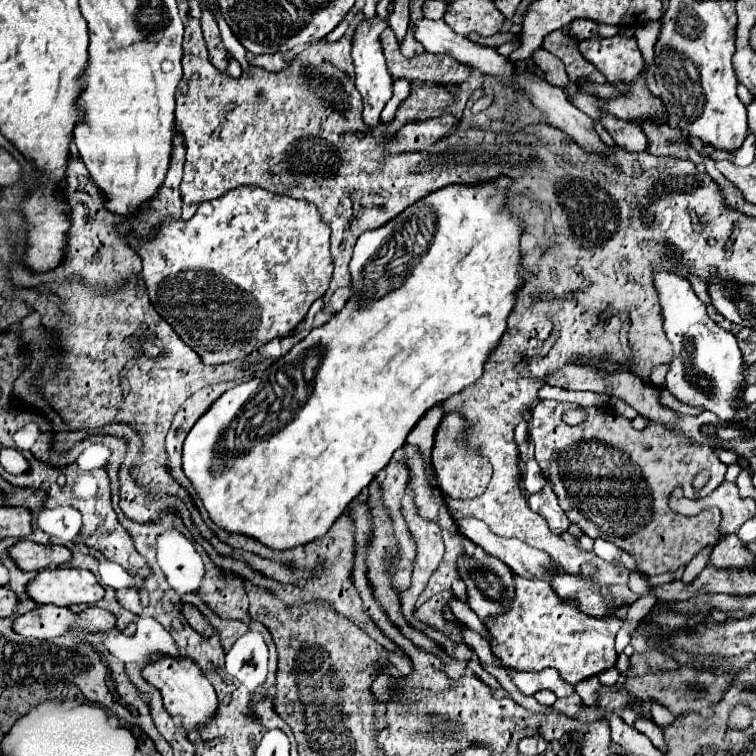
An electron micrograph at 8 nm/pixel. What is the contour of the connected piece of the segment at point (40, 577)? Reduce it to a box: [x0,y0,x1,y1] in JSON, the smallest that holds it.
[27,568,105,606]

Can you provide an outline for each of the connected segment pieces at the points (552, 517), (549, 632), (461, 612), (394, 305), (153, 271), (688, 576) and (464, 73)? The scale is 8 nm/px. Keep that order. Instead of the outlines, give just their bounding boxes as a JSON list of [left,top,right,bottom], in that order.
[[529,484,569,534],[485,578,625,684],[451,600,491,642],[183,176,531,550],[127,186,333,364],[683,548,711,582],[381,28,471,84]]

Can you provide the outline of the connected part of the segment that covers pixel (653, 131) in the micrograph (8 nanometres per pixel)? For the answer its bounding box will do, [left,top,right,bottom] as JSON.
[639,120,703,164]

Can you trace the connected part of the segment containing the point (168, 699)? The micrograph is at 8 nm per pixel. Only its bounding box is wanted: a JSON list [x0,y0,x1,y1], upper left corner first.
[143,656,219,736]

